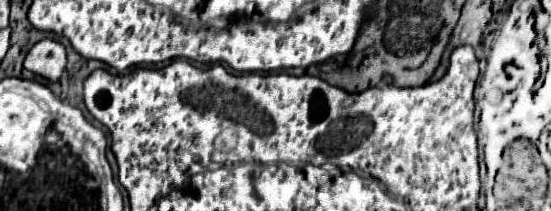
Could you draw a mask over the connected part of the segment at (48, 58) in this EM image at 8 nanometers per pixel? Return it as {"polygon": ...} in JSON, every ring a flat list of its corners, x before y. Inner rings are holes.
{"polygon":[[43,38,29,50,25,68,39,78,45,78,49,82,57,82,65,70,65,64,67,64,65,46,57,40]]}

